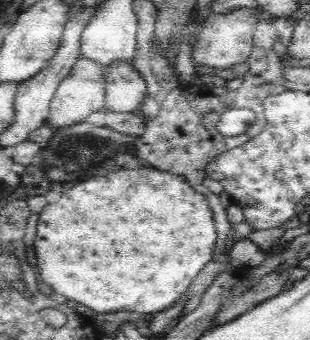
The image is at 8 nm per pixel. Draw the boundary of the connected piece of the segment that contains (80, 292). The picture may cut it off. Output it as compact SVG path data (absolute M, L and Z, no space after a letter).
M119 167L119 169L115 169L115 171L107 173L107 175L101 175L97 179L91 179L91 181L85 181L81 185L75 185L73 189L67 189L57 203L47 205L43 209L41 219L38 219L34 251L35 253L39 251L35 255L35 259L39 270L43 272L43 281L47 282L49 288L60 298L77 299L77 301L85 303L90 312L105 313L109 312L109 309L125 309L125 311L153 314L171 307L183 293L187 294L189 287L195 281L195 277L199 275L199 271L203 271L203 267L213 259L217 237L219 237L217 225L215 225L213 211L209 207L205 192L195 189L185 176L162 171L162 169L157 169L157 167L141 167L141 169Z

